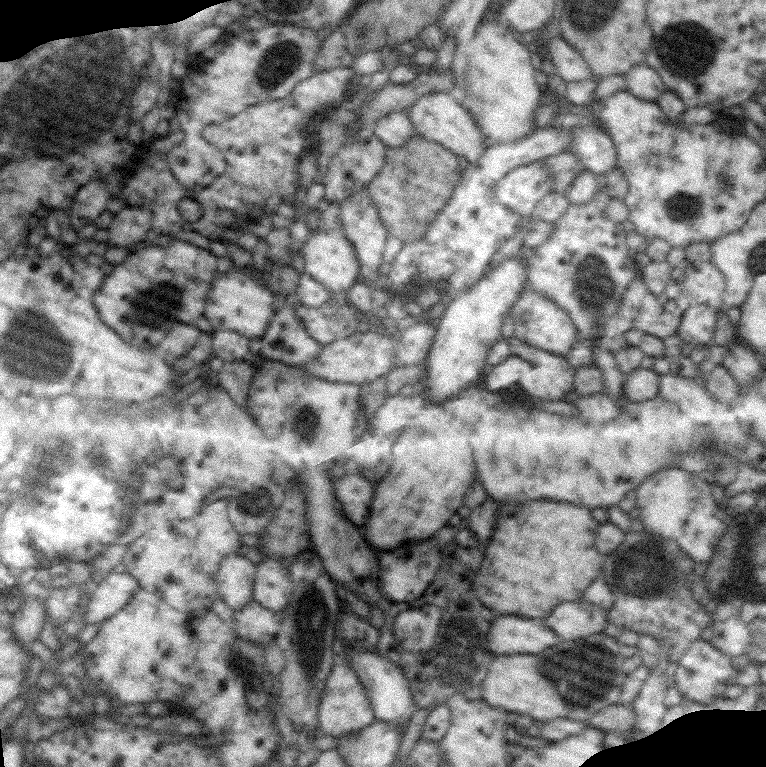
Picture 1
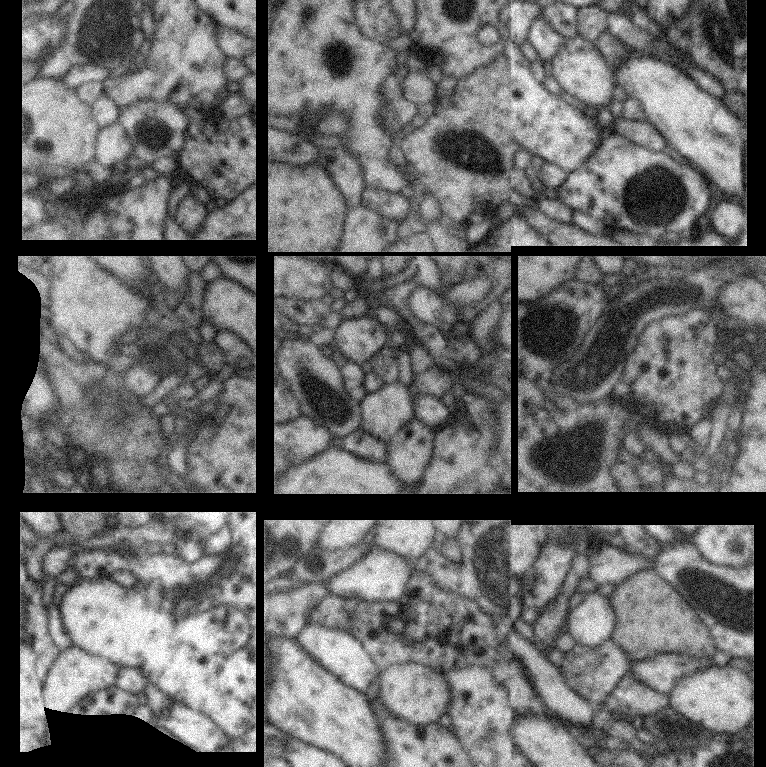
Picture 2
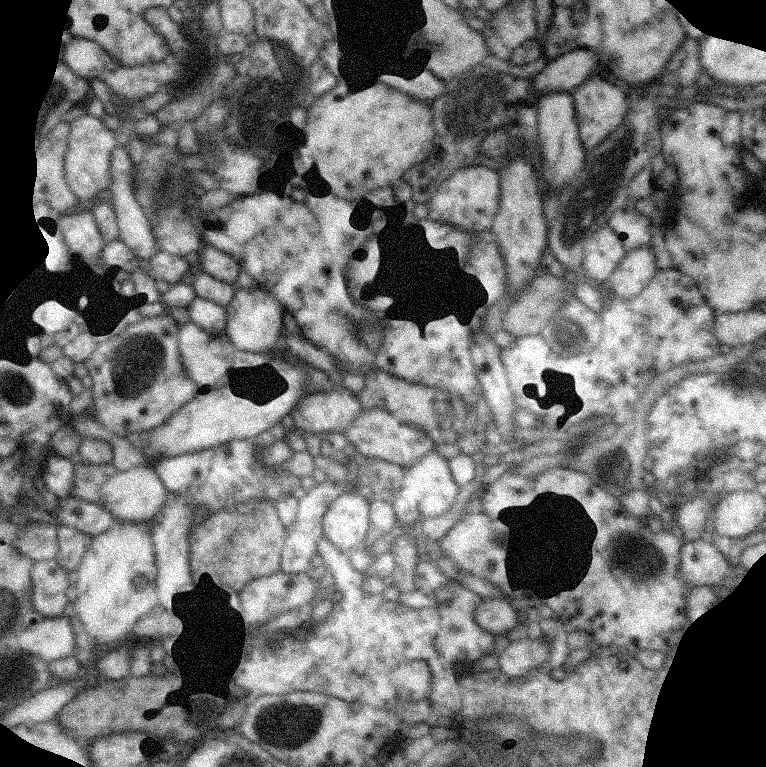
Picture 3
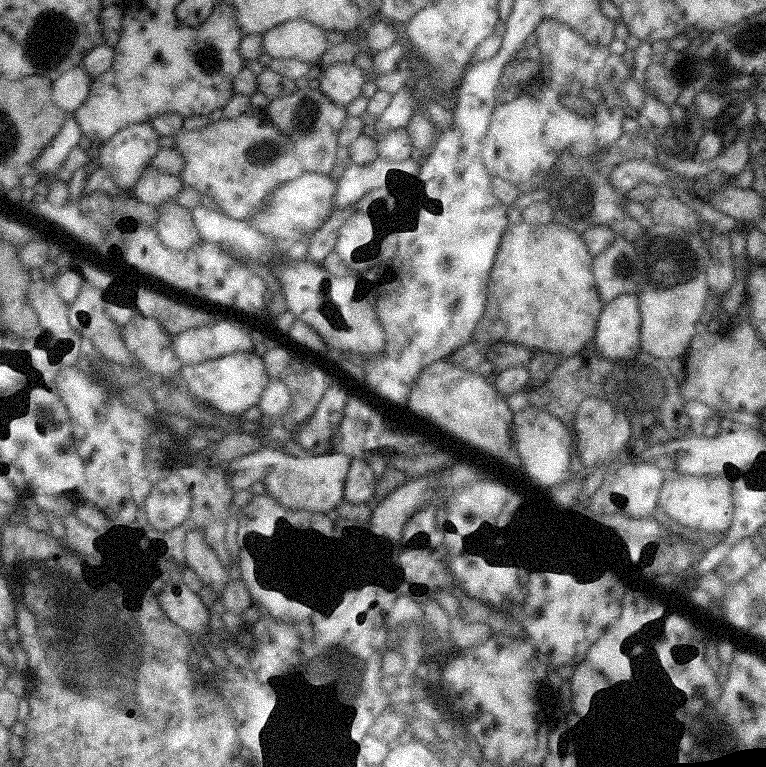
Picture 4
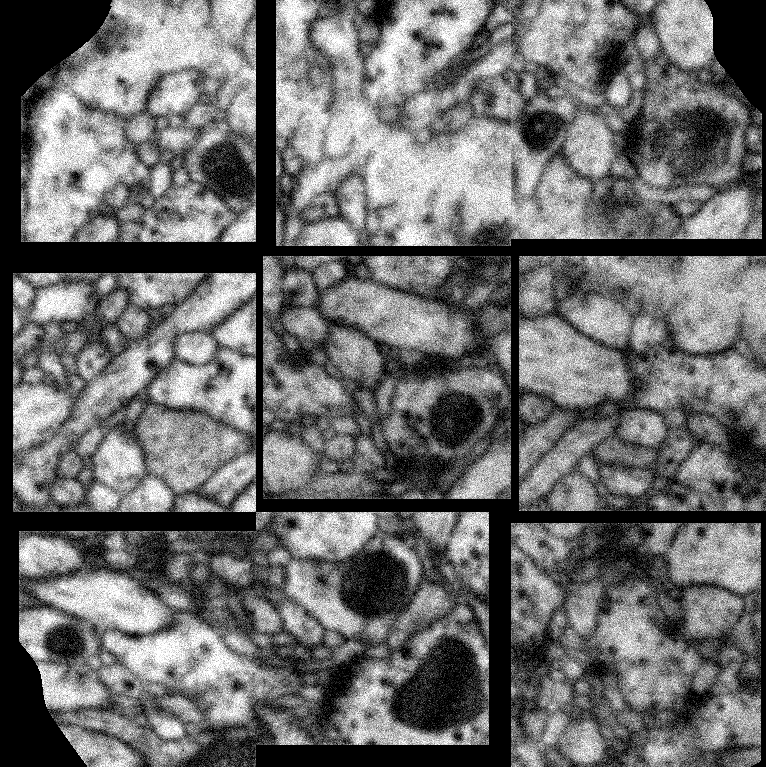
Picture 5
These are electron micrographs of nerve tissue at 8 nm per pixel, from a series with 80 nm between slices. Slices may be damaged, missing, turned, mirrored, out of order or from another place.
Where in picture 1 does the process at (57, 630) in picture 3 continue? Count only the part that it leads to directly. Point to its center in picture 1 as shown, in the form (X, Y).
(528, 12)

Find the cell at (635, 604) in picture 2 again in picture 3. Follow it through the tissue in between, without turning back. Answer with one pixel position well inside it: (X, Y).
(242, 542)

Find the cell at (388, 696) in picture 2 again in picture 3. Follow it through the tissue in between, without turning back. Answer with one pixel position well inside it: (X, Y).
(601, 107)

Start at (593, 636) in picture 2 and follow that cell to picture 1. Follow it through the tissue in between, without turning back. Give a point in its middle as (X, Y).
(438, 118)

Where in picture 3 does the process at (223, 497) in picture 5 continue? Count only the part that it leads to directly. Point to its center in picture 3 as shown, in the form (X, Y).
(301, 548)

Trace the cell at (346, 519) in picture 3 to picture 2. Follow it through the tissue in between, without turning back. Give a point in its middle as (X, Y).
(722, 698)

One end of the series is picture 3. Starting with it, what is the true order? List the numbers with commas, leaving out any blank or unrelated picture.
3, 1, 4, 5, 2

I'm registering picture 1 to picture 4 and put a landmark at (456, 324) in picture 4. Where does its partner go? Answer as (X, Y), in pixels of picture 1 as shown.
(502, 472)

